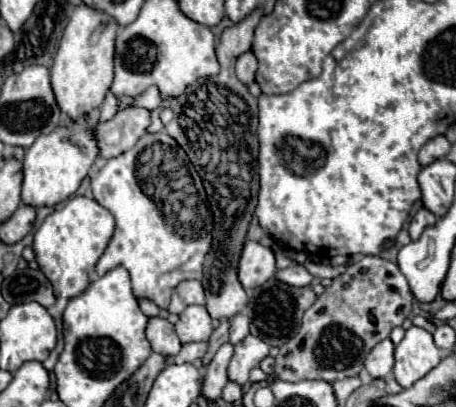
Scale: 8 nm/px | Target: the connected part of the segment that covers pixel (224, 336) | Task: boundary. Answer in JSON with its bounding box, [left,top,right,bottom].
[204,319,230,363]

